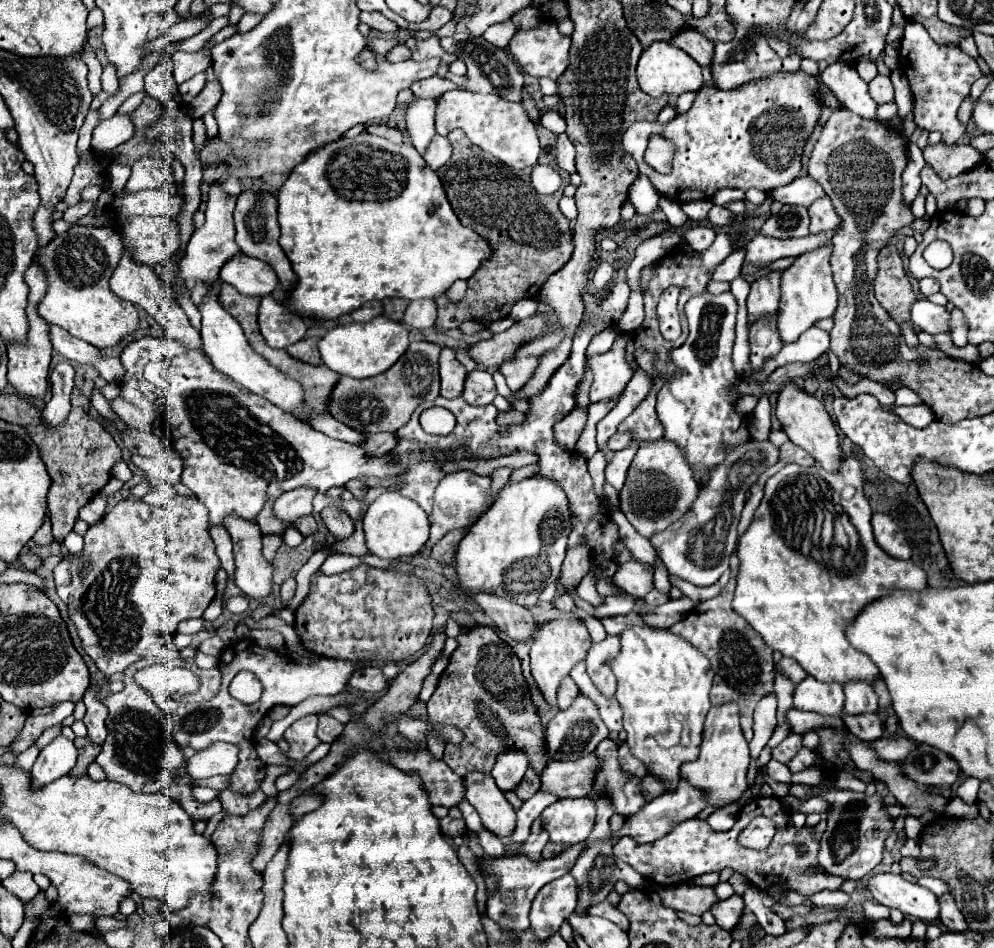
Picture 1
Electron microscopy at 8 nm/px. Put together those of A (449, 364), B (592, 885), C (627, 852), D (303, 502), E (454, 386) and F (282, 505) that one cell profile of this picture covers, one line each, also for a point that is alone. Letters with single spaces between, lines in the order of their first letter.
A E
B
C
D F

